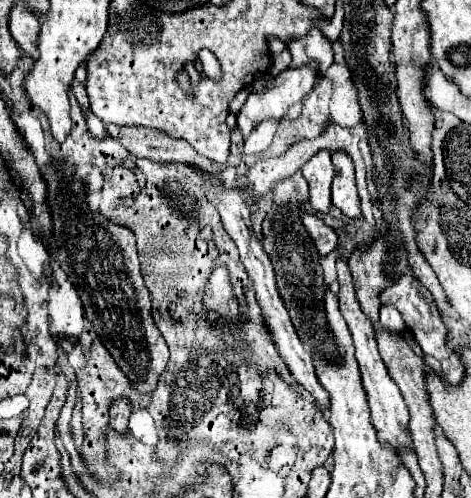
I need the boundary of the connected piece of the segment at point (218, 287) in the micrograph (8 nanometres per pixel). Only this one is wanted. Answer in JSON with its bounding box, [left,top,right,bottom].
[203,267,239,317]

